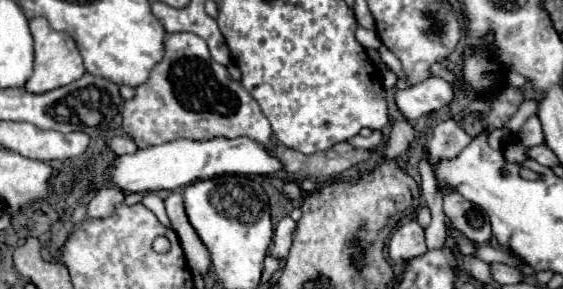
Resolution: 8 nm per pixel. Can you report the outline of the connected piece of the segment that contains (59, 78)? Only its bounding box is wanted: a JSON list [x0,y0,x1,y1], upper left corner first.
[23,18,85,94]

